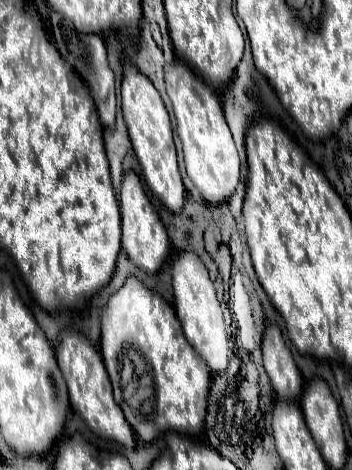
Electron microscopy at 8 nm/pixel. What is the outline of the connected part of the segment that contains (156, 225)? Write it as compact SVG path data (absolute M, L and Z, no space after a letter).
M128 171L124 175L118 201L120 201L120 213L122 213L122 247L128 255L128 259L142 271L156 273L164 265L166 257L170 255L170 239L166 235L166 229L164 229L156 209L152 207L150 199L146 197L146 191L144 191L142 181L136 175L136 171Z

